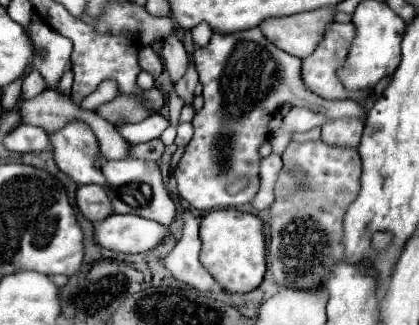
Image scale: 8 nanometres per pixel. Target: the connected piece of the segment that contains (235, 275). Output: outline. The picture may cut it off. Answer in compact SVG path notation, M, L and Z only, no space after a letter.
M217 209L203 217L201 221L201 263L213 275L213 279L231 293L249 293L257 289L267 271L265 259L265 223L253 213L243 213L237 209Z

